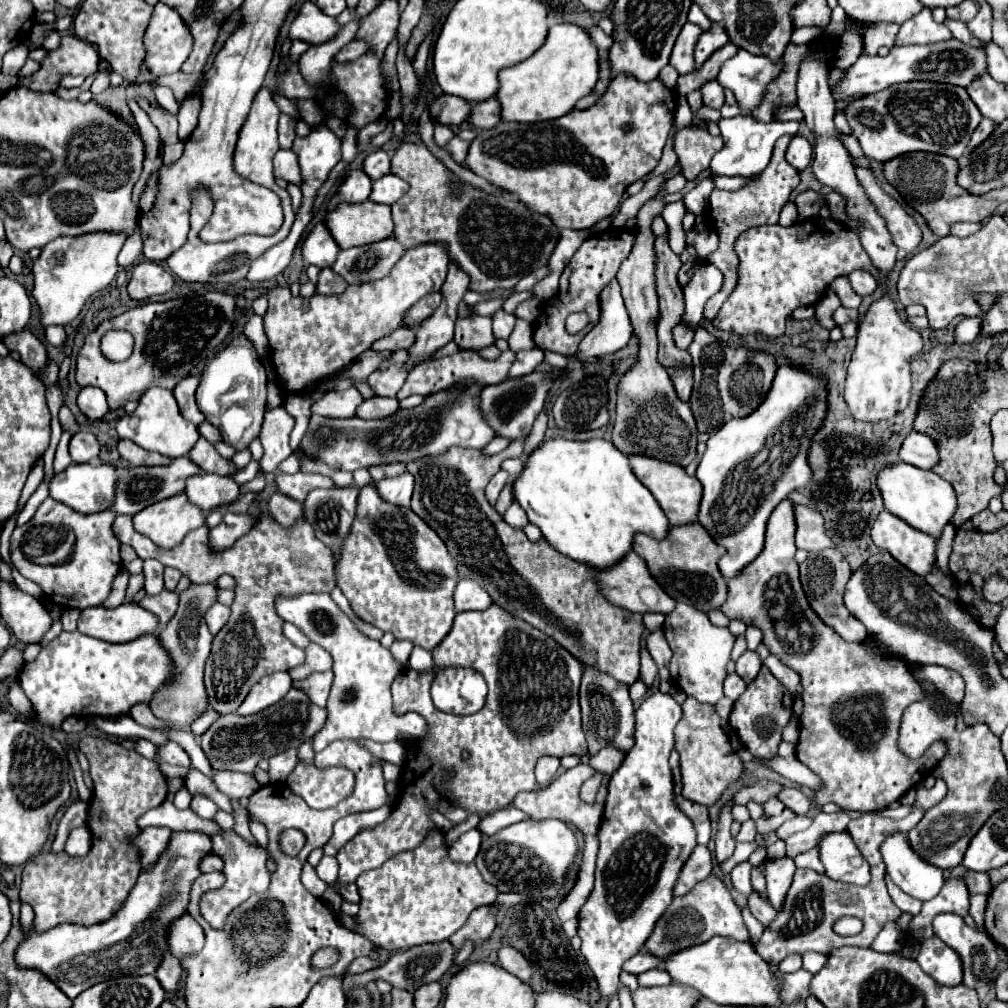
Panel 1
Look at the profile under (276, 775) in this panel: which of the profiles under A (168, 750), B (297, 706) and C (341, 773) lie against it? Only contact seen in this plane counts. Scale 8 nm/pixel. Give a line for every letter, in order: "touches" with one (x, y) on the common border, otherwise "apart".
A: apart
B: touches (282, 752)
C: touches (291, 771)

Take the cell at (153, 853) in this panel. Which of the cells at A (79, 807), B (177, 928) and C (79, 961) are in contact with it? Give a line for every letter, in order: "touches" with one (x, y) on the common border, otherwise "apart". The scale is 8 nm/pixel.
A: apart
B: apart
C: touches (160, 856)

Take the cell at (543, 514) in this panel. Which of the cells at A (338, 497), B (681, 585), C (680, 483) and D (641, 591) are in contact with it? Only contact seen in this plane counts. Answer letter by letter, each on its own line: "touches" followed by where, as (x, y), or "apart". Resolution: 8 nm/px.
A: apart
B: touches (650, 536)
C: touches (649, 492)
D: touches (614, 564)

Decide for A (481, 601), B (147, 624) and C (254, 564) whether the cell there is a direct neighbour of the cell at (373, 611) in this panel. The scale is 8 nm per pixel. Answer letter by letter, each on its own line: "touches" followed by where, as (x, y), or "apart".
A: touches (453, 595)
B: apart
C: touches (333, 568)

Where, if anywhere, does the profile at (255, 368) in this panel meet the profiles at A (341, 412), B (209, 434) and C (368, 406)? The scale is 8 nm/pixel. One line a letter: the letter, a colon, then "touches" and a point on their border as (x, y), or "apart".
A: apart
B: touches (216, 428)
C: apart

